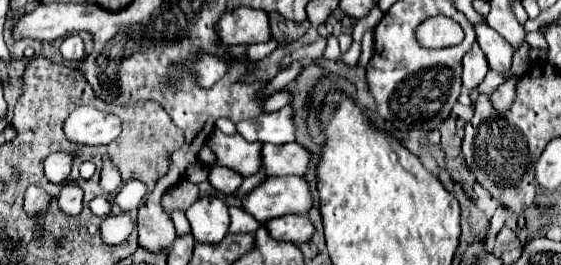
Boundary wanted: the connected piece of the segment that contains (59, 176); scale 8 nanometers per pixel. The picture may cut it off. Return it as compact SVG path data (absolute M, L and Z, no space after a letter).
M55 153L55 157L47 157L45 159L45 177L51 183L63 185L71 173L71 165L73 165L75 157L77 157L75 153Z

